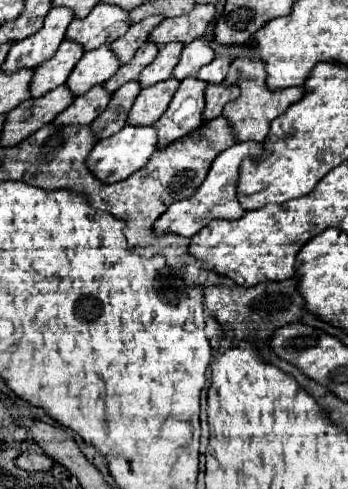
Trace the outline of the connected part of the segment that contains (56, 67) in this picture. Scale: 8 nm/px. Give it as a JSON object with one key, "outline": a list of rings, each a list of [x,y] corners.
{"outline":[[[63,40],[55,56],[33,70],[33,82],[29,86],[31,98],[41,98],[53,88],[65,84],[75,64],[81,60],[83,48],[71,40]]]}

